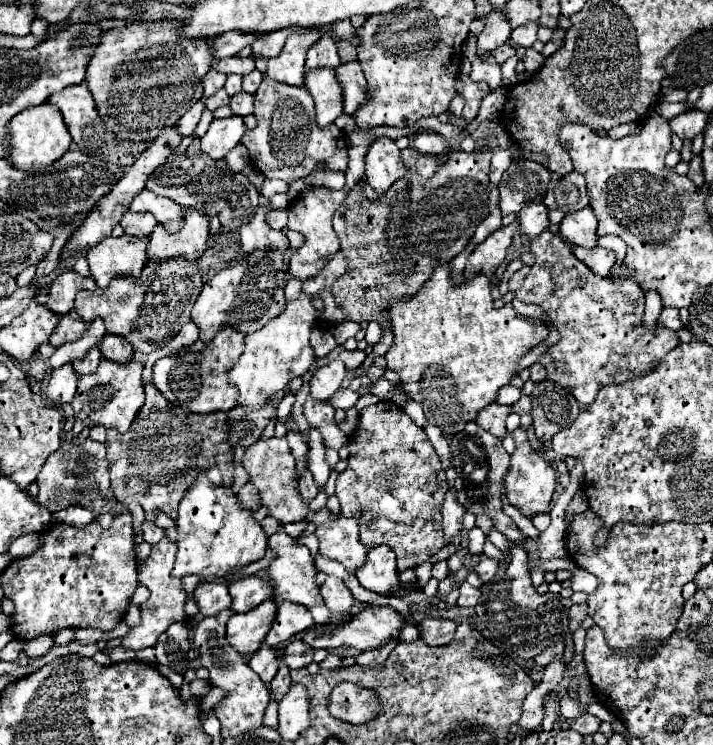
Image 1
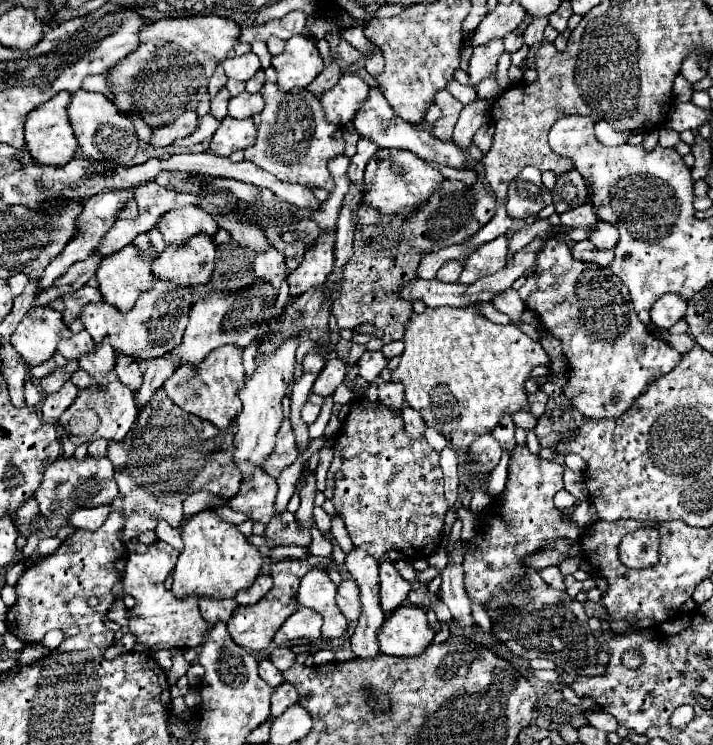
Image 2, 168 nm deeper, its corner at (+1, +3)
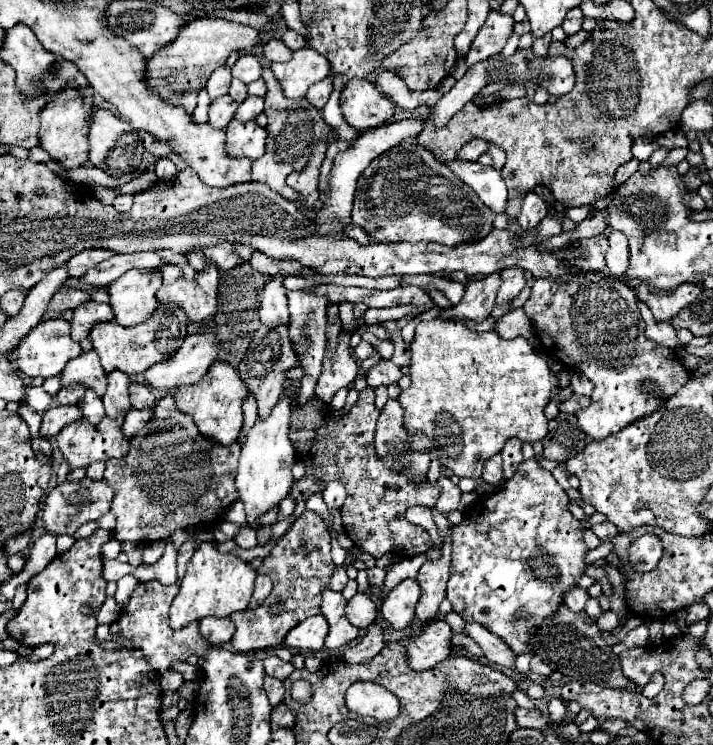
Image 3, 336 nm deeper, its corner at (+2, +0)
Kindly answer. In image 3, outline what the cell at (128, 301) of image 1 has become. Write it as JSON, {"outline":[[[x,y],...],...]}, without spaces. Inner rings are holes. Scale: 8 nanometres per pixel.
{"outline":[[[163,304],[163,310],[155,310],[153,318],[141,322],[139,326],[123,328],[117,322],[97,322],[89,332],[91,344],[101,358],[103,370],[111,372],[117,368],[125,374],[141,374],[149,366],[171,358],[171,354],[179,350],[185,336],[187,336],[187,316],[183,314],[183,310],[171,304],[167,306]]]}

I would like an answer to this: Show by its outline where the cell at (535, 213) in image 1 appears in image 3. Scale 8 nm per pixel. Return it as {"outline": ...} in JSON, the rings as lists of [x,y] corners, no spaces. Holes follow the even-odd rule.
{"outline":[[[511,266],[501,271],[501,279],[501,288],[497,292],[497,304],[511,302],[521,292],[521,288],[527,284],[527,280],[523,278],[523,270],[519,266]]]}

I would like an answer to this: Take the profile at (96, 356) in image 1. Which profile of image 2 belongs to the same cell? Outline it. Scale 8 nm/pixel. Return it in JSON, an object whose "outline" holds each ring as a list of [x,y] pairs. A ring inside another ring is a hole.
{"outline":[[[82,369],[82,371],[76,371],[76,375],[72,375],[72,383],[78,387],[78,389],[88,389],[88,387],[94,387],[92,383],[92,377]]]}

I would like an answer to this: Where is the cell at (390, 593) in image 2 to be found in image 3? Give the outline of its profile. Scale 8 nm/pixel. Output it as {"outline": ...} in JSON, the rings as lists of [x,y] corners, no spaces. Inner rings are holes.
{"outline":[[[403,580],[381,602],[381,616],[395,628],[407,628],[413,622],[421,588],[417,580]]]}

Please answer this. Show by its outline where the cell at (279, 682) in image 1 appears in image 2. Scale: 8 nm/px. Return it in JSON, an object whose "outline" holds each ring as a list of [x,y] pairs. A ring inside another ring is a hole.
{"outline":[[[282,683],[272,693],[272,717],[280,717],[288,707],[298,703],[298,693],[290,683]]]}

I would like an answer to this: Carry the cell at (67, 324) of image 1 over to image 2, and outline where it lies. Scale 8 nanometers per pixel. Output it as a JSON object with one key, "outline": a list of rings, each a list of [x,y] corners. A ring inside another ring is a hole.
{"outline":[[[84,329],[82,333],[76,333],[70,339],[64,339],[64,343],[60,343],[58,353],[64,355],[68,361],[72,361],[72,359],[80,359],[82,355],[86,355],[90,351],[94,351],[94,341],[88,335],[88,331]]]}

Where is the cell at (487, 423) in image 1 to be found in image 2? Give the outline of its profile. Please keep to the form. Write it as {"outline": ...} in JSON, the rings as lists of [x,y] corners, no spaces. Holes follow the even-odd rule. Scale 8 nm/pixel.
{"outline":[[[504,417],[502,423],[498,423],[496,431],[492,433],[492,435],[498,439],[498,443],[502,445],[502,449],[506,449],[506,451],[514,451],[514,447],[516,447],[514,429],[516,429],[516,427],[514,427],[514,423],[512,423],[512,417]]]}

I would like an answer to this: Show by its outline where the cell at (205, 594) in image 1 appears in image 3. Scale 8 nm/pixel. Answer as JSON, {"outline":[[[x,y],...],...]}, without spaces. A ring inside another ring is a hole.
{"outline":[[[207,616],[201,622],[201,634],[211,642],[211,644],[227,644],[235,632],[235,624],[231,618],[215,618]]]}

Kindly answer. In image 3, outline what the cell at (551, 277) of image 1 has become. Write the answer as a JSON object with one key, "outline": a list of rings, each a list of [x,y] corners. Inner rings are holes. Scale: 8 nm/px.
{"outline":[[[607,272],[573,274],[565,282],[563,278],[535,278],[531,296],[523,308],[529,320],[533,322],[543,346],[555,350],[555,356],[563,364],[573,366],[593,382],[595,388],[591,394],[591,404],[575,412],[579,426],[591,438],[603,440],[609,434],[619,432],[633,420],[655,412],[669,396],[673,396],[689,380],[689,370],[683,368],[679,358],[675,358],[673,350],[645,338],[645,326],[641,320],[641,312],[637,308],[635,292],[625,282]]]}

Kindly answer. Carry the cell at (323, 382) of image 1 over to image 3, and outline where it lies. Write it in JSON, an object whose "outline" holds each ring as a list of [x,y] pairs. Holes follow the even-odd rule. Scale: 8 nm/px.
{"outline":[[[343,332],[339,348],[335,352],[327,352],[323,358],[323,372],[319,376],[315,396],[329,404],[339,388],[349,386],[355,380],[357,372],[359,368],[349,352],[349,334]]]}

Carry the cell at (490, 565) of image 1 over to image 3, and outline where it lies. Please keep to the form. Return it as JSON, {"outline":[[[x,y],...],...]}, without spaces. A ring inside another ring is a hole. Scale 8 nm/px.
{"outline":[[[525,460],[519,464],[511,480],[483,500],[483,514],[479,516],[479,502],[475,504],[475,526],[471,532],[471,508],[459,526],[453,526],[453,556],[451,578],[447,584],[447,598],[453,610],[465,620],[483,624],[489,632],[503,638],[513,652],[531,652],[527,646],[527,634],[535,630],[547,616],[551,616],[563,602],[563,594],[577,584],[577,578],[585,570],[583,556],[589,550],[583,542],[583,526],[567,510],[569,496],[537,460]]]}

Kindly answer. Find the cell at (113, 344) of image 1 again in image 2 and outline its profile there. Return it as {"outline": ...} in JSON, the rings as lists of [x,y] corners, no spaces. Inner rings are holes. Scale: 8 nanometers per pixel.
{"outline":[[[118,355],[116,359],[116,375],[118,379],[130,387],[134,393],[140,389],[142,385],[142,371],[138,367],[138,363],[134,359],[128,359],[126,355]]]}

